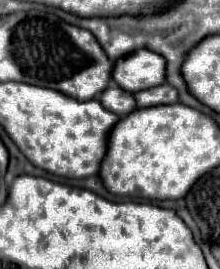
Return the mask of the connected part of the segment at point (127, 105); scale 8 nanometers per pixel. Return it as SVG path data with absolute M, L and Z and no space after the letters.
M110 84L110 90L106 90L106 94L100 96L100 102L106 106L106 110L112 110L118 116L126 116L132 110L136 110L134 96L116 84Z

